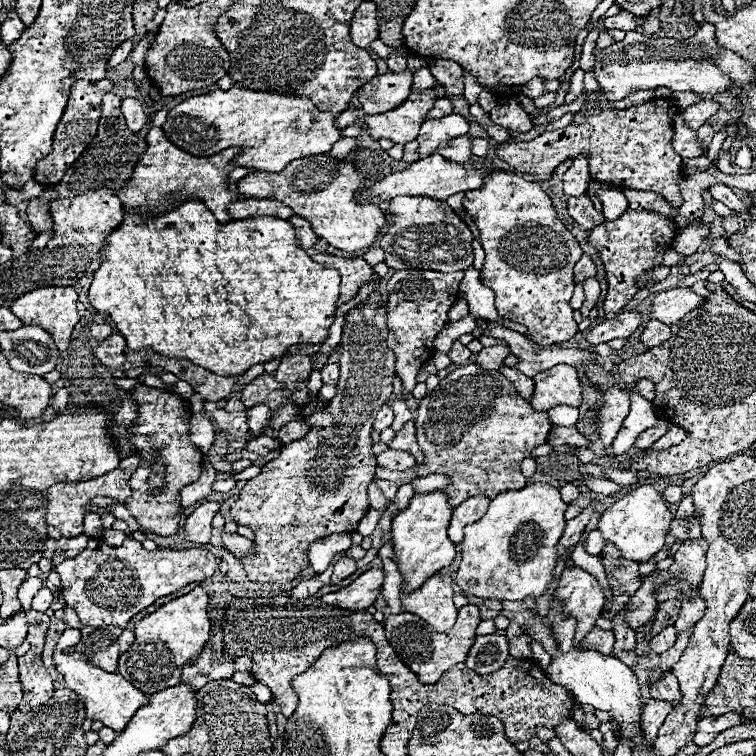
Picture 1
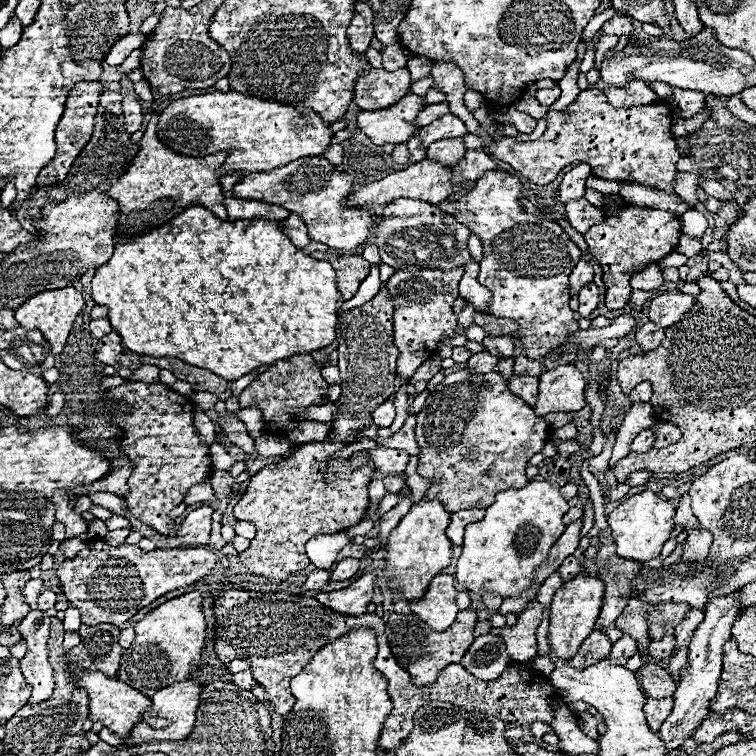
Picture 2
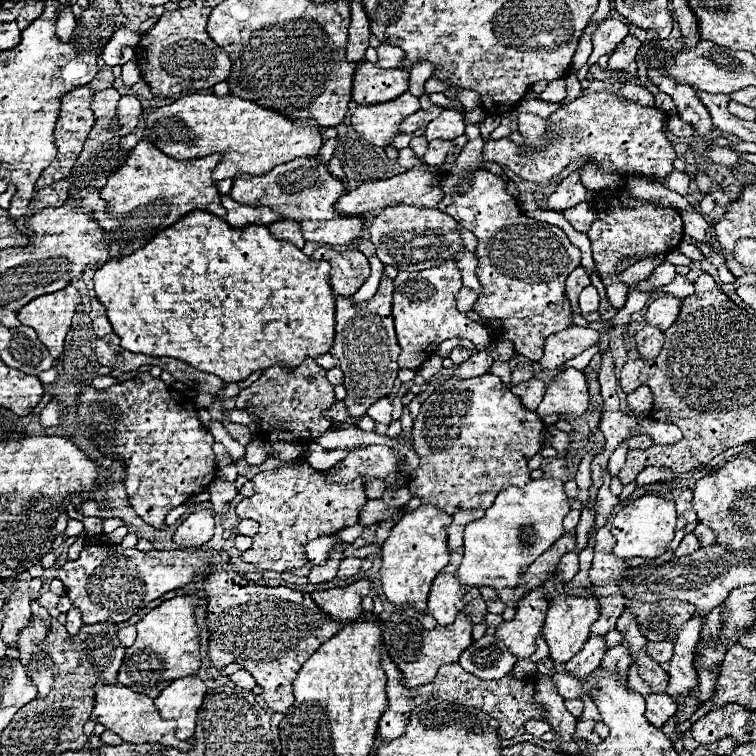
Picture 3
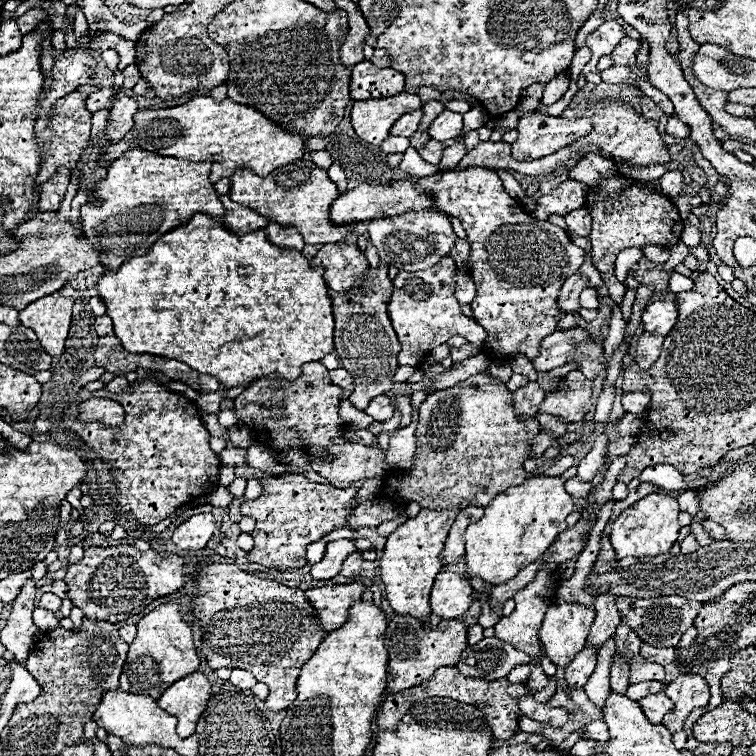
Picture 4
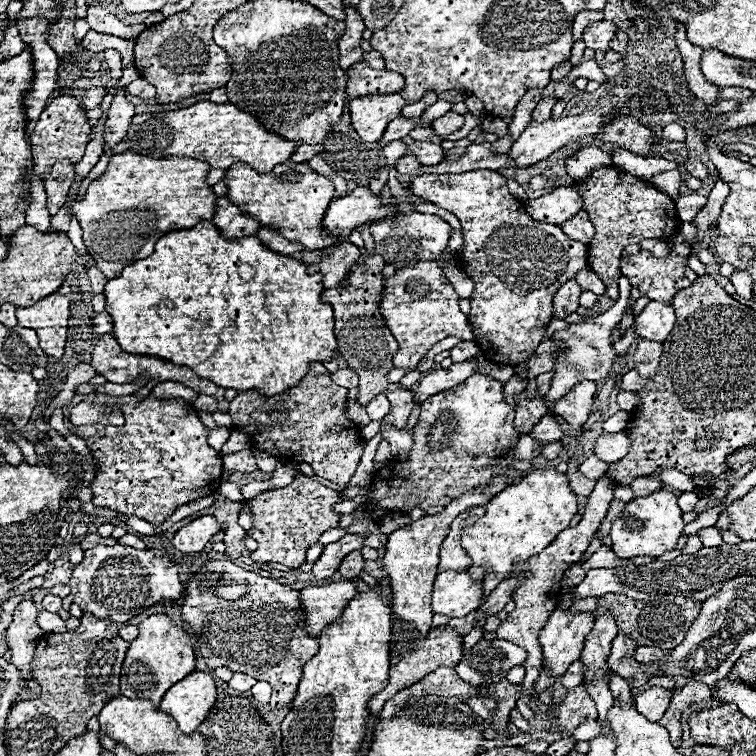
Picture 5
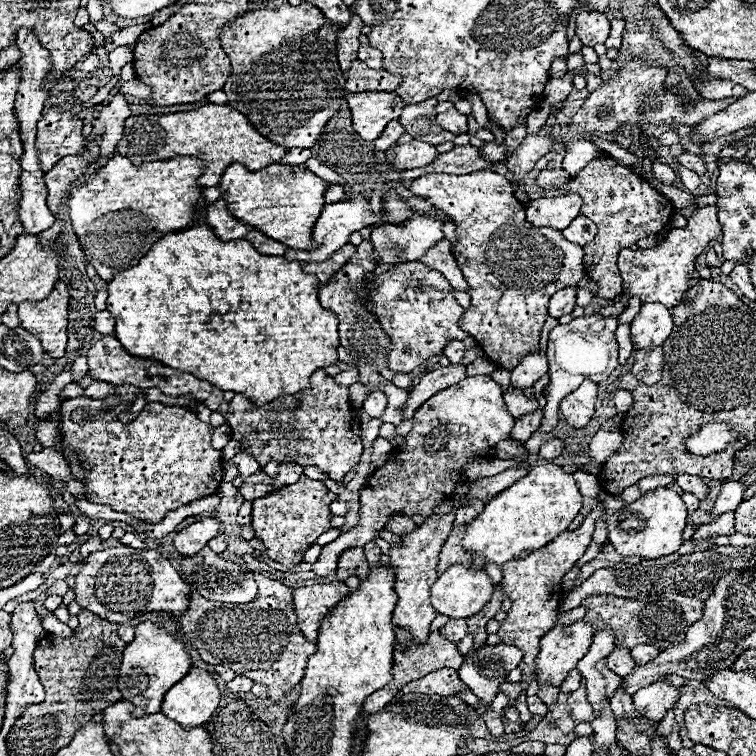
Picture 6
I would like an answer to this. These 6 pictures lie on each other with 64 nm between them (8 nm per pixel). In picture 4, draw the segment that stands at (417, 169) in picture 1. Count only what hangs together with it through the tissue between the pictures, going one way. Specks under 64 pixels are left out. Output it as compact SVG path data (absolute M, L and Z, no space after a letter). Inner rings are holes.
M414 178L400 180L400 182L390 182L390 184L378 184L378 186L360 184L354 190L340 194L332 202L330 220L334 224L358 224L358 222L364 222L364 220L384 218L384 216L390 216L390 214L402 214L402 212L410 212L410 210L424 210L428 206L434 206L434 200L416 190Z

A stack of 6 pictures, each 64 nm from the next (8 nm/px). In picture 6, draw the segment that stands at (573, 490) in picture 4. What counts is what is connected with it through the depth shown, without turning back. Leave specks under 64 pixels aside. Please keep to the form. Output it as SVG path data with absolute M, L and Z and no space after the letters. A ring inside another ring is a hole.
M576 472L572 476L574 476L582 496L586 496L586 498L596 498L598 496L598 480L596 480L596 476L586 474L586 472Z

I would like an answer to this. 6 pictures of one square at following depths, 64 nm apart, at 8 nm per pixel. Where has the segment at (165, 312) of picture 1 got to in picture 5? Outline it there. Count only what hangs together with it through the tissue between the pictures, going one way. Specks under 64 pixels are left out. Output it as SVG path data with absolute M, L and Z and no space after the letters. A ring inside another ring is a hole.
M200 220L196 226L192 226L188 230L168 232L166 236L162 236L156 242L154 252L148 258L136 260L132 266L126 266L118 278L108 280L108 284L104 286L106 312L114 320L114 336L124 352L164 358L166 362L172 362L176 366L188 366L200 378L206 378L206 380L210 380L226 390L228 388L234 388L238 392L256 390L258 394L264 394L264 396L284 394L286 390L296 388L302 382L304 374L308 374L312 362L326 362L326 360L332 360L336 356L338 342L336 342L336 334L334 334L334 314L332 314L332 308L320 300L322 290L324 290L322 276L320 274L312 274L312 276L306 274L304 262L288 258L284 254L274 254L272 250L262 250L260 242L254 236L244 236L240 240L234 240L234 238L224 240L222 234L218 232L218 228L210 220Z

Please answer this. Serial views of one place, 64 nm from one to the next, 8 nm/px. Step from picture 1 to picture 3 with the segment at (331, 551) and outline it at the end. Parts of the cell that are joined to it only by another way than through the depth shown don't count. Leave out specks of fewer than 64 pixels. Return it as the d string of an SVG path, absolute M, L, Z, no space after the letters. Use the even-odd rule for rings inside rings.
M322 536L322 538L316 538L312 542L308 542L306 546L306 556L312 564L322 564L326 558L328 558L328 552L332 550L332 546L336 546L336 538L332 536Z

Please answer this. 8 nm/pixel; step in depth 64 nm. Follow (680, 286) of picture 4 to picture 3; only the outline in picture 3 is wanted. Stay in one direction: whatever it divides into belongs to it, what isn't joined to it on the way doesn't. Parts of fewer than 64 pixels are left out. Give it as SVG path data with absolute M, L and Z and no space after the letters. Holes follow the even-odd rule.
M676 274L676 278L674 278L670 284L662 286L660 290L662 290L662 292L666 292L666 294L674 294L674 296L684 298L686 294L692 294L692 292L694 292L694 284L692 284L692 282L688 282L688 278L686 278L686 276Z

